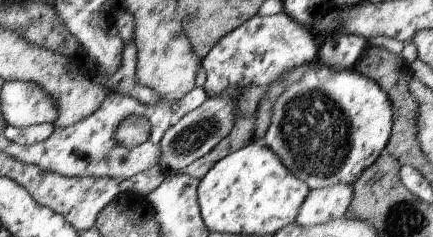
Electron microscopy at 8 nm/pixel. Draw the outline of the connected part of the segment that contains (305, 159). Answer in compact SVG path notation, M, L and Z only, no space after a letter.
M318 61L308 68L300 81L295 81L278 96L272 108L269 128L260 144L269 147L292 174L308 184L309 189L339 183L352 186L360 174L378 159L389 142L392 128L391 101L373 79L355 68L334 69Z

